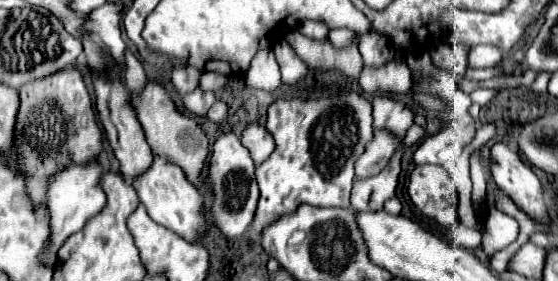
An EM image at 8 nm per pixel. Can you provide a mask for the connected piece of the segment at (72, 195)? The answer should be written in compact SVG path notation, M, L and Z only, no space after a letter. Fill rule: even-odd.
M91 160L85 166L79 164L67 164L65 170L59 170L49 176L47 182L47 206L51 210L51 226L55 234L51 236L53 252L47 254L47 262L55 260L55 252L61 248L65 238L77 230L81 230L91 216L101 212L105 206L105 192L101 188L101 176L103 176L103 164L99 160Z

